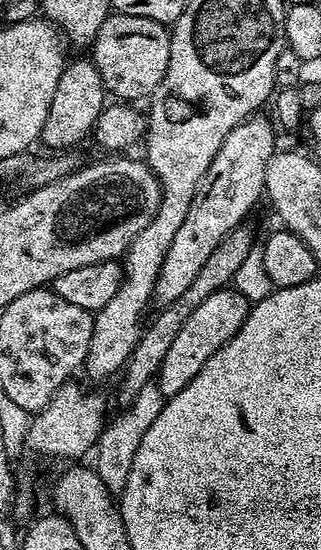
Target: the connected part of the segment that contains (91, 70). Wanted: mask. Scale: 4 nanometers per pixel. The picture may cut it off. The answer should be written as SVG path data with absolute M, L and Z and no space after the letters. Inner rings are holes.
M94 59L75 60L66 65L57 82L57 90L53 90L53 102L49 102L49 114L45 114L45 126L41 126L39 140L47 150L71 150L74 144L79 144L83 139L90 137L95 131L95 124L105 107L105 89L101 82L101 74L97 70Z

